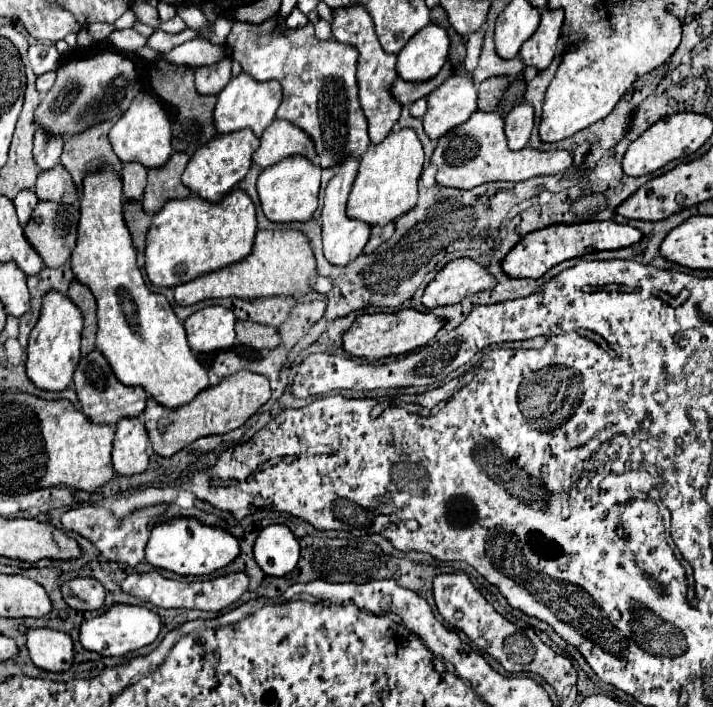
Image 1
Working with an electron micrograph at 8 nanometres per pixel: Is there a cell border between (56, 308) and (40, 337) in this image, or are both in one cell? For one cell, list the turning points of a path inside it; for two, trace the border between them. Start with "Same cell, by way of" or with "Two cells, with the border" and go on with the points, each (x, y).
Same cell, by way of (54, 329)

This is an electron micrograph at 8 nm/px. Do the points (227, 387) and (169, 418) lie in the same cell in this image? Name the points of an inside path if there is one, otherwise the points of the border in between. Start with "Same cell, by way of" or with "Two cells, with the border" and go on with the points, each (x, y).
Same cell, by way of (198, 401)

